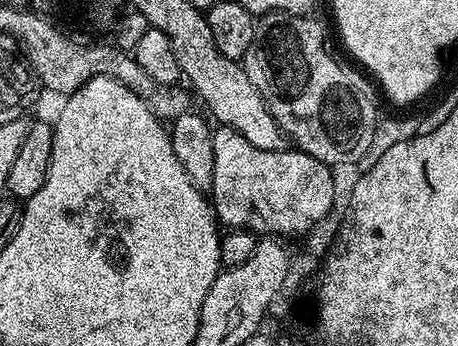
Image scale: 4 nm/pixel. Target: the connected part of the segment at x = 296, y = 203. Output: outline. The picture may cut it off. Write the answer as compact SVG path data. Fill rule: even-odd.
M225 125L214 129L212 145L215 167L209 190L214 215L224 227L246 228L273 238L300 237L332 213L334 184L330 165L295 148L259 150Z

